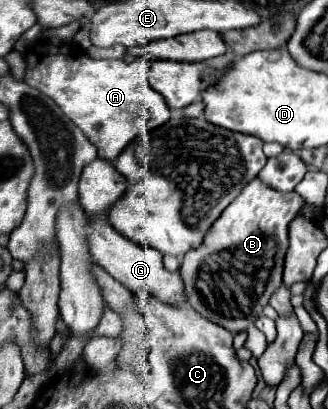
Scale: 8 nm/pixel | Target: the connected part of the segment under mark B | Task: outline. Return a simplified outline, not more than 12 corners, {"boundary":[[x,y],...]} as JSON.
{"boundary":[[259,177],[189,251],[189,305],[233,335],[283,285],[299,193]]}

